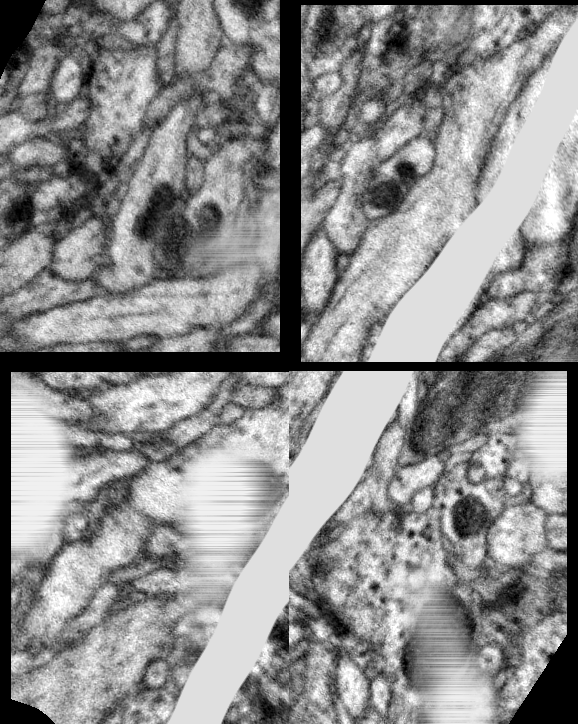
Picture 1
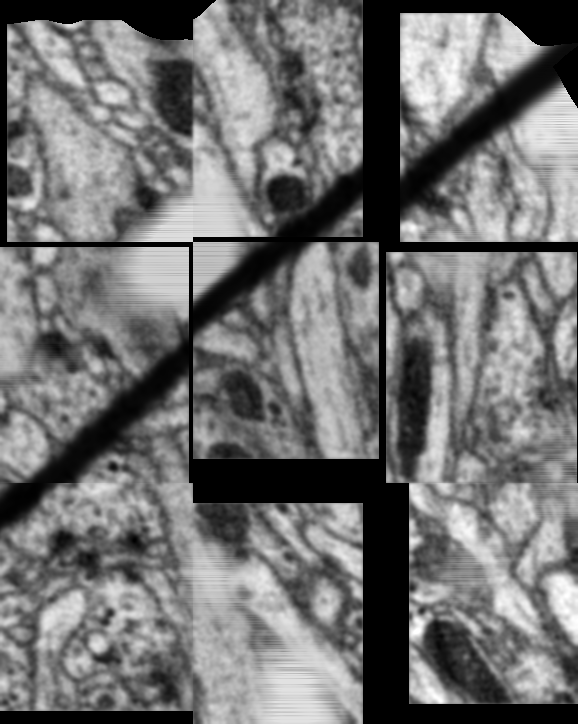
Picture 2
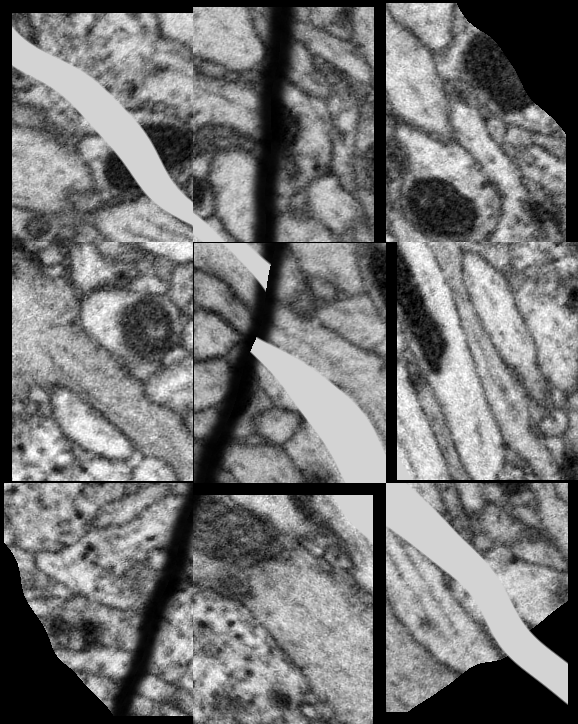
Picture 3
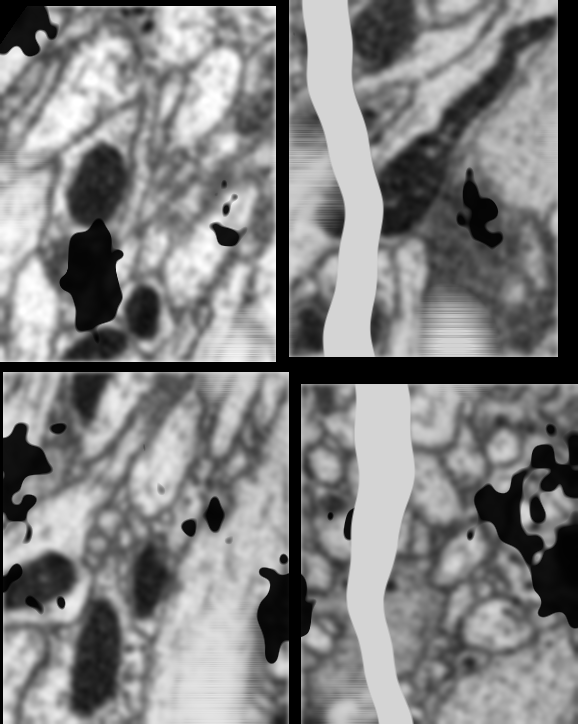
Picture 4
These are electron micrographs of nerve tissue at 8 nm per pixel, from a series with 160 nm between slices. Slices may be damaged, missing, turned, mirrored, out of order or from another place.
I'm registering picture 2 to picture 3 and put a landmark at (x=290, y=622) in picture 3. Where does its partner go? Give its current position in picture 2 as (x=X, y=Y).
(x=207, y=681)

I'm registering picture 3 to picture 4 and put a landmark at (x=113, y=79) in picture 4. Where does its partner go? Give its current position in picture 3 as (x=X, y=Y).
(x=564, y=267)

